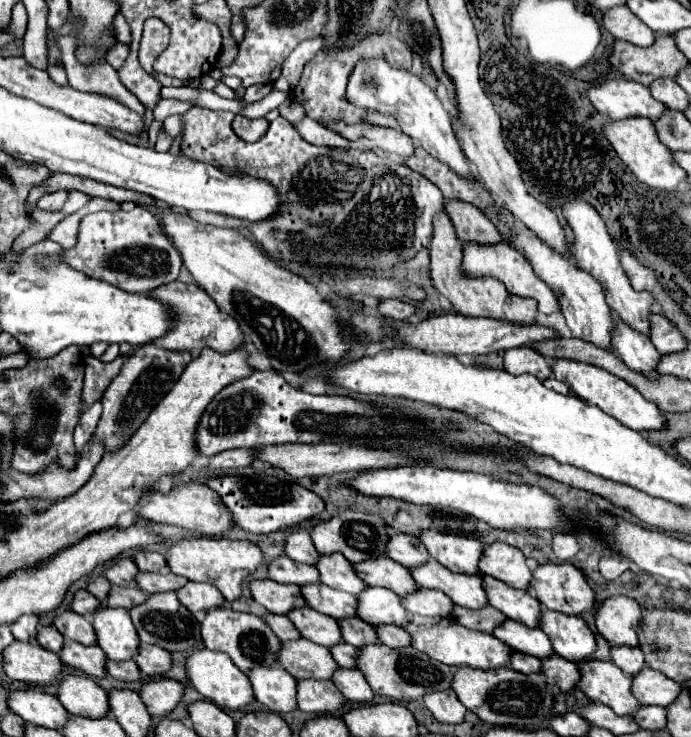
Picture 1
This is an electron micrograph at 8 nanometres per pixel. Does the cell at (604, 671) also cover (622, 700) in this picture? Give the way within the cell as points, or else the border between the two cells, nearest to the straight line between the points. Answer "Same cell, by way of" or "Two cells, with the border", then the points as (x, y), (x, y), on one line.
Same cell, by way of (606, 685)

